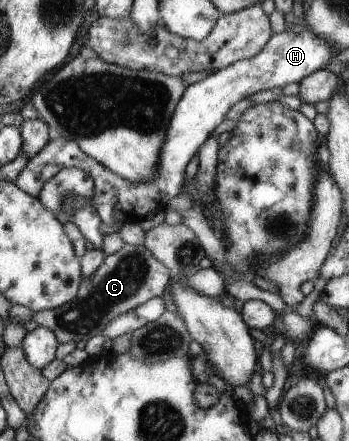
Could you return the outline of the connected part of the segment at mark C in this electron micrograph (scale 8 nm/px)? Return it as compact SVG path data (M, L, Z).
M125 243L117 252L105 256L100 267L90 277L82 280L77 297L49 310L33 313L39 326L46 326L58 338L59 343L88 341L102 330L117 315L146 303L149 299L162 296L172 272L165 263L143 245Z

